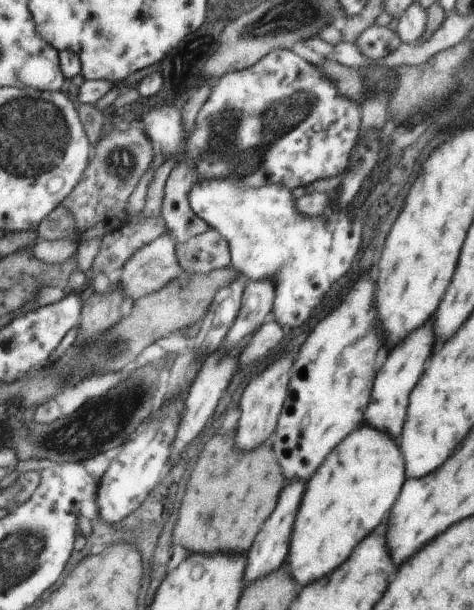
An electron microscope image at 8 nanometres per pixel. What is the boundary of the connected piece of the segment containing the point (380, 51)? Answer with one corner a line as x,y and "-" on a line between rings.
372,25
365,29
354,43
359,47
360,53
373,62
384,59
400,44
401,38
397,32
391,31
386,26

